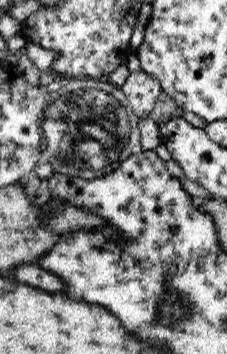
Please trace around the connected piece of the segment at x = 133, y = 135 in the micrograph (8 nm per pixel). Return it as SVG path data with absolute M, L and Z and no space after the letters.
M66 79L58 91L46 92L43 104L43 112L38 115L42 136L40 149L43 160L51 163L53 169L62 175L92 180L104 177L118 169L122 161L126 161L132 153L142 150L139 145L140 118L127 104L127 97L120 87L109 84L108 80Z

